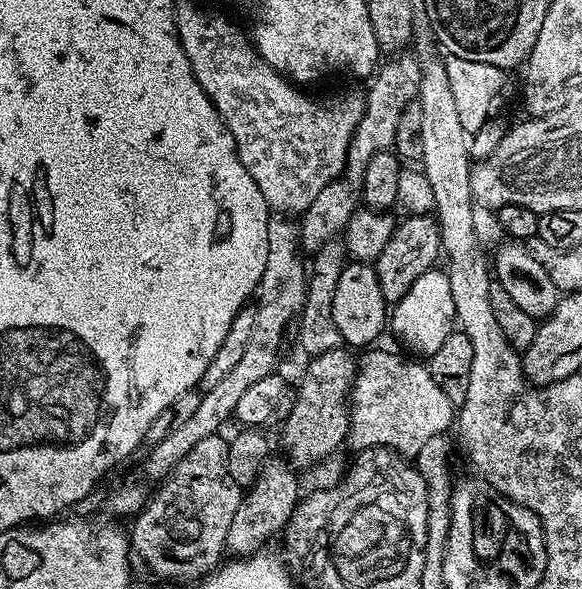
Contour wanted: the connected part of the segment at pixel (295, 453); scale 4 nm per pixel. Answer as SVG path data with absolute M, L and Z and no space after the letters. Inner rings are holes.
M342 346L308 361L305 377L293 400L293 409L281 428L281 444L285 447L283 456L294 469L315 467L328 452L335 451L346 439L349 432L349 402L359 367L352 355L354 353L348 347Z

